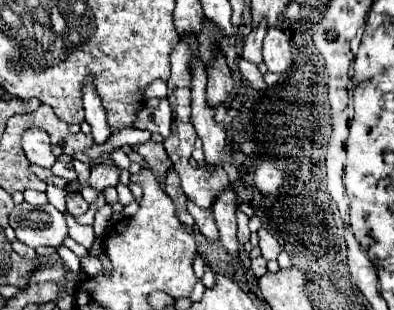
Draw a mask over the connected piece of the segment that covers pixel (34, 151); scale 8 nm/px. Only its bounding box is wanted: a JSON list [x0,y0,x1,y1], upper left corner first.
[22,128,56,168]

